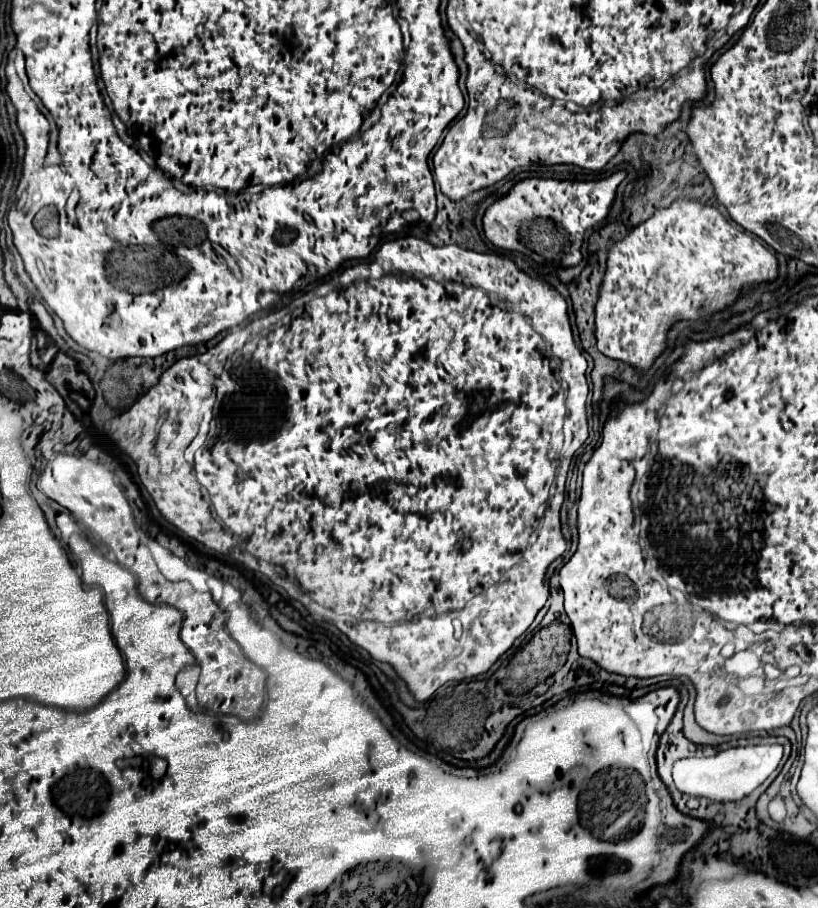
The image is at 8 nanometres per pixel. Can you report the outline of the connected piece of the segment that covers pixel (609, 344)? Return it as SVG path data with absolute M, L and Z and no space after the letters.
M695 197L677 199L669 207L657 209L647 221L639 223L625 239L609 249L607 269L595 305L597 347L605 357L623 361L639 373L647 373L655 359L667 349L667 331L677 321L709 321L715 313L733 307L743 291L771 283L777 277L777 255L751 233L731 225L713 205L705 205Z

